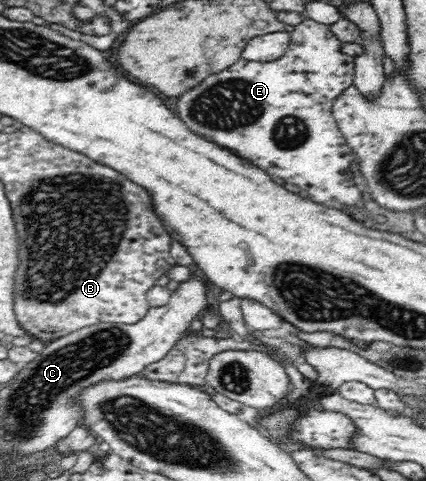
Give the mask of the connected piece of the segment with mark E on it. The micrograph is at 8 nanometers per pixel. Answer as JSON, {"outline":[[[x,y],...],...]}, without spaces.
{"outline":[[[303,19],[290,35],[291,45],[280,59],[261,62],[241,57],[222,73],[206,77],[196,89],[184,93],[184,97],[178,99],[178,117],[190,131],[204,139],[232,149],[271,177],[281,177],[286,183],[297,185],[308,193],[309,200],[336,209],[361,209],[365,201],[350,170],[350,163],[357,155],[349,147],[332,113],[334,100],[353,85],[355,57],[341,50],[343,42],[329,25],[313,19]]]}

